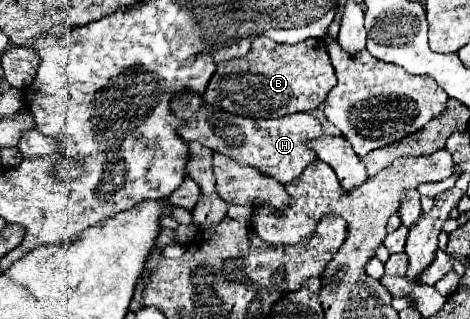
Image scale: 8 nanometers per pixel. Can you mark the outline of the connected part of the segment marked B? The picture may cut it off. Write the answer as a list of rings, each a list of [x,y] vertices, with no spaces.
[[[266,36],[252,42],[244,58],[222,62],[204,94],[206,104],[246,118],[282,118],[294,112],[316,110],[336,86],[336,74],[324,40],[304,40],[302,44],[278,44]]]

